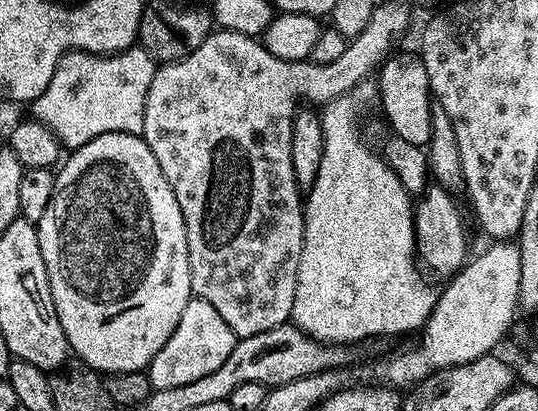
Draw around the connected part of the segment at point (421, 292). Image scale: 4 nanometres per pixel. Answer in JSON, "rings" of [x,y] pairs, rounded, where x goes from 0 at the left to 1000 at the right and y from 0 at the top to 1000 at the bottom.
{"rings":[[[671,202],[652,226],[621,241],[600,258],[599,292],[602,299],[602,365],[599,367],[599,406],[591,406],[591,436],[584,436],[578,460],[571,462],[565,501],[565,599],[554,640],[554,679],[550,681],[550,715],[546,718],[546,747],[539,774],[541,788],[550,791],[569,815],[576,815],[587,830],[599,830],[612,839],[645,839],[669,835],[697,810],[758,810],[779,803],[796,783],[796,771],[810,742],[812,706],[803,706],[784,676],[773,667],[777,657],[777,628],[773,623],[773,552],[770,545],[770,489],[751,462],[751,448],[740,436],[734,416],[721,409],[712,380],[699,372],[669,336],[662,316],[662,273],[669,255],[677,255],[695,236],[695,217],[684,202]]]}

